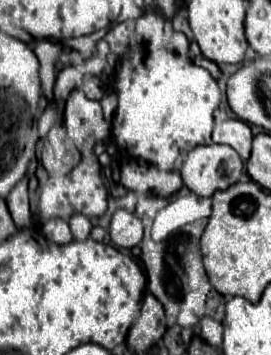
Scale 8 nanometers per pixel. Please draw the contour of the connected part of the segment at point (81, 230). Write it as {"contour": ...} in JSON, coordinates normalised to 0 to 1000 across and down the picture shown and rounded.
{"contour":[[[273,600],[273,606],[258,611],[251,628],[258,628],[258,651],[266,651],[273,673],[288,673],[288,679],[325,673],[339,634],[332,634],[332,617],[325,617],[317,606],[303,606],[303,600]]]}

